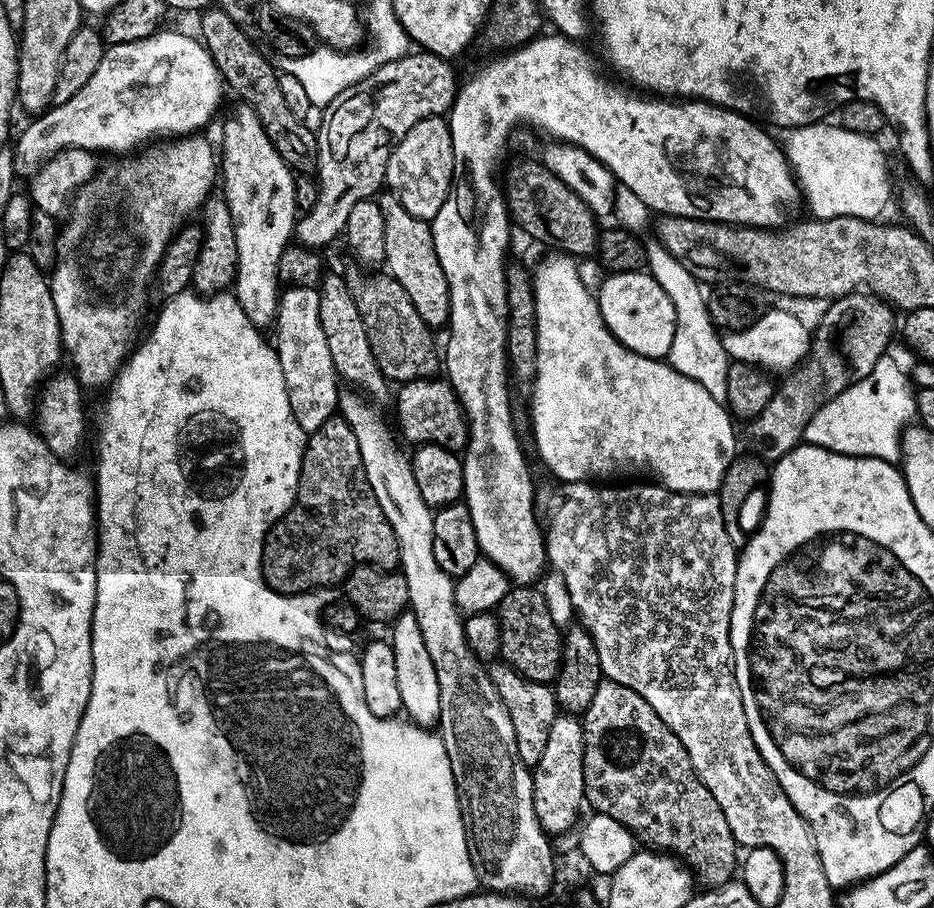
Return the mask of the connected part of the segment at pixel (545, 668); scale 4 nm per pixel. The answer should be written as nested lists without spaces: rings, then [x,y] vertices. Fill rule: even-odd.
[[[512,586],[498,605],[502,646],[500,656],[518,674],[539,684],[551,685],[561,670],[560,646],[562,628],[550,618],[549,607],[541,589],[536,586]]]

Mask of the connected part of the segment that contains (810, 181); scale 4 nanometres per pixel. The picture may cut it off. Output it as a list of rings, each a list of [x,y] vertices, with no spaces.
[[[817,122],[815,124],[803,124],[797,128],[783,129],[782,147],[784,157],[788,159],[788,164],[792,167],[792,174],[796,177],[796,182],[800,186],[803,203],[808,203],[808,208],[813,217],[817,220],[825,220],[826,218],[838,218],[839,216],[853,216],[854,218],[862,218],[863,220],[876,220],[879,212],[888,204],[888,199],[893,199],[894,188],[892,192],[892,184],[888,181],[888,160],[884,157],[882,149],[876,145],[877,141],[871,136],[863,136],[862,134],[854,134],[850,130],[842,130],[835,122]]]

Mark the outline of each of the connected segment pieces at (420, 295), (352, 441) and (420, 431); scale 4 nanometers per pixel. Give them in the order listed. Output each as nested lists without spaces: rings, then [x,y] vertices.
[[[390,190],[385,191],[378,201],[385,222],[386,250],[383,263],[388,266],[387,275],[393,276],[402,290],[406,290],[414,310],[418,310],[418,318],[422,318],[429,329],[443,329],[450,314],[450,286],[442,271],[442,262],[438,262],[438,250],[434,250],[431,223],[410,214],[410,210],[406,210],[406,206],[402,206],[402,202]]]
[[[334,414],[329,420],[322,422],[322,426],[318,426],[318,430],[314,430],[307,437],[302,458],[302,470],[298,478],[296,501],[289,506],[288,513],[264,535],[264,549],[260,559],[260,569],[264,580],[275,592],[282,592],[286,596],[298,596],[311,593],[313,590],[324,590],[320,588],[328,588],[331,584],[339,585],[358,564],[373,564],[376,568],[392,570],[399,565],[399,562],[398,538],[394,538],[394,530],[390,526],[390,522],[386,522],[386,514],[382,514],[382,506],[378,506],[378,498],[374,498],[374,490],[370,490],[370,482],[366,478],[366,470],[362,466],[362,450],[358,450],[358,438],[354,438],[354,430],[350,430],[344,417]]]
[[[447,379],[412,380],[399,385],[398,391],[396,420],[400,423],[401,437],[404,435],[412,446],[443,444],[446,450],[463,453],[468,447],[468,420],[464,417],[464,407]]]

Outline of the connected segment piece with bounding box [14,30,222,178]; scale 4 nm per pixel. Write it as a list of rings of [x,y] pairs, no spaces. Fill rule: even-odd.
[[[159,30],[148,38],[142,38],[141,41],[123,42],[122,45],[110,45],[105,47],[102,54],[102,62],[98,62],[98,70],[94,70],[94,74],[90,78],[90,82],[86,82],[86,86],[82,86],[82,90],[78,90],[78,94],[74,94],[74,98],[70,98],[67,102],[61,104],[52,104],[47,112],[41,112],[39,116],[29,119],[28,125],[24,128],[24,133],[17,138],[14,143],[14,166],[16,167],[17,177],[31,178],[35,176],[36,171],[40,169],[40,165],[45,160],[56,155],[57,152],[63,152],[66,148],[84,148],[87,152],[93,154],[100,152],[120,152],[116,154],[128,154],[139,144],[144,144],[147,140],[155,138],[159,132],[169,132],[169,137],[180,138],[185,134],[196,134],[204,128],[212,120],[212,115],[216,112],[216,107],[220,104],[220,88],[222,89],[222,79],[219,70],[216,68],[215,62],[211,58],[211,54],[204,47],[203,43],[195,35],[187,36],[184,32],[166,32]]]

